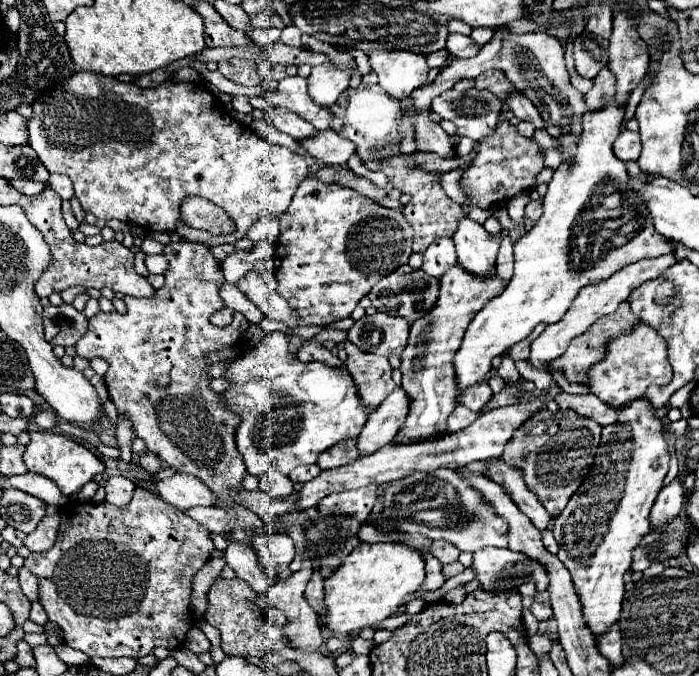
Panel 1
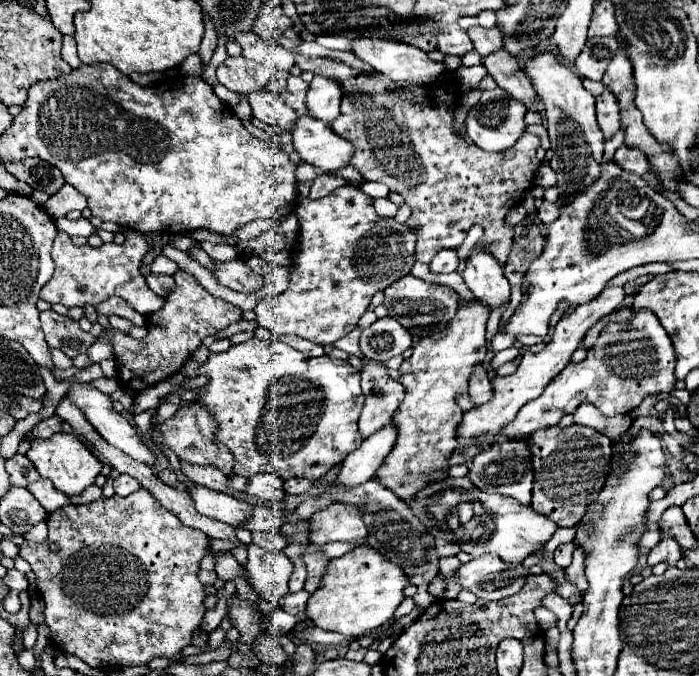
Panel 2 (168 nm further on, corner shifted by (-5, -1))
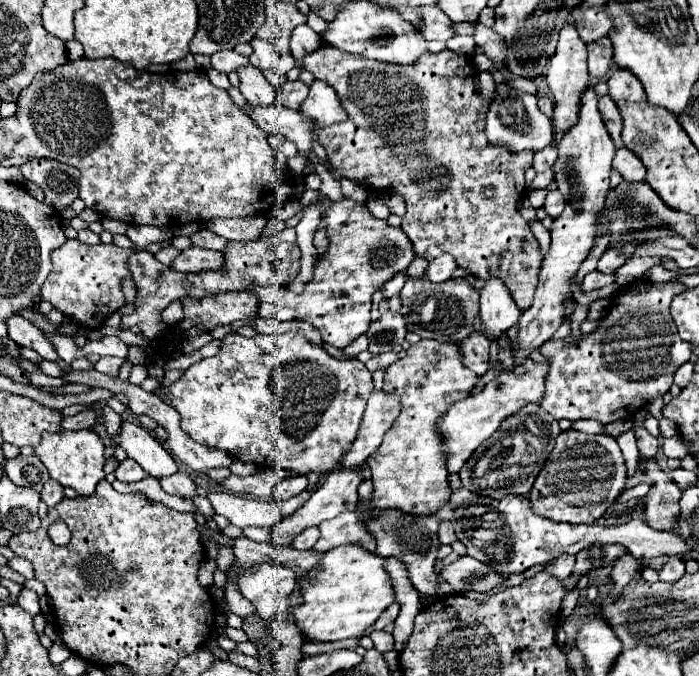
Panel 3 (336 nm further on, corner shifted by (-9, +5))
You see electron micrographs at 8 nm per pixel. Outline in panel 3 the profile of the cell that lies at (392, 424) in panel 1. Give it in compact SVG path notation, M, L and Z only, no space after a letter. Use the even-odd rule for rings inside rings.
M357 467L357 469L333 469L333 471L325 477L323 487L317 489L317 491L311 495L311 499L309 499L303 507L299 507L299 511L295 511L295 513L289 515L289 517L283 517L281 523L277 523L277 525L271 529L271 545L279 547L279 549L285 549L285 547L289 547L289 545L293 543L293 539L295 539L301 531L305 531L307 527L315 527L315 525L319 525L319 523L323 523L323 521L327 521L327 519L337 517L337 515L343 513L343 511L355 511L357 501L359 501L359 497L357 497L357 487L359 487L359 483L361 483L361 467Z

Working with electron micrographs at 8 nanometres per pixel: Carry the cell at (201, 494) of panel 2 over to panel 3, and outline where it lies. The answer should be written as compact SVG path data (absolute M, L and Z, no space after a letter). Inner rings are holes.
M217 491L209 495L209 501L215 509L215 513L229 519L231 525L243 529L243 527L273 527L283 515L281 507L269 499L249 499L249 497L237 497L225 491Z

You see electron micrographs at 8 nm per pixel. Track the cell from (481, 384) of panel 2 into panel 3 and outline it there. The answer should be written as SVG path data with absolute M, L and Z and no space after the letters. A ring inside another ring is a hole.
M473 333L469 339L463 339L459 343L459 351L463 355L465 367L483 377L489 367L489 339L485 339L481 333Z

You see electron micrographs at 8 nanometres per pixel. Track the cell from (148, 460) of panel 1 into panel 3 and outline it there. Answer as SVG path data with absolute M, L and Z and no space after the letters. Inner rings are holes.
M177 473L161 479L161 487L169 495L179 495L183 499L193 499L197 495L197 487L187 473Z

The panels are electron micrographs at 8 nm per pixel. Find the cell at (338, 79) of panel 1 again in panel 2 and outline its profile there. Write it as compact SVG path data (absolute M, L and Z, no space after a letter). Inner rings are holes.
M315 75L307 91L307 109L315 119L331 123L339 115L341 97L343 97L341 83Z

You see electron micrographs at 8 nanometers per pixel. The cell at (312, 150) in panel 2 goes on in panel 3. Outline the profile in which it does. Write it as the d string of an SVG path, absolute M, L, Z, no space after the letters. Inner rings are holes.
M247 105L247 115L255 119L255 125L267 135L281 135L297 145L299 151L311 151L315 137L313 123L309 123L299 111L285 109L281 105L251 107Z

